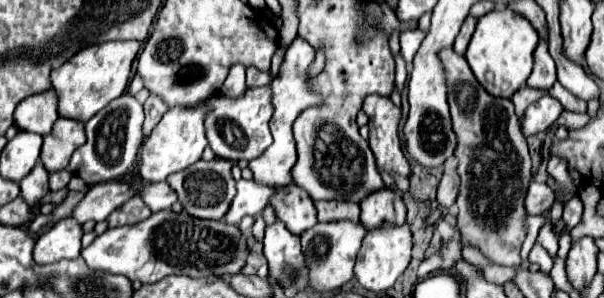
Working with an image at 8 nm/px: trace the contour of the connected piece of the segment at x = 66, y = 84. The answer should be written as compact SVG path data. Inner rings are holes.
M128 40L128 42L104 42L98 46L88 46L72 60L66 60L56 72L52 72L52 88L56 88L60 100L58 100L58 112L64 118L76 118L80 122L90 120L96 112L100 112L104 106L108 106L112 100L116 100L128 86L132 62L138 56L142 42Z

